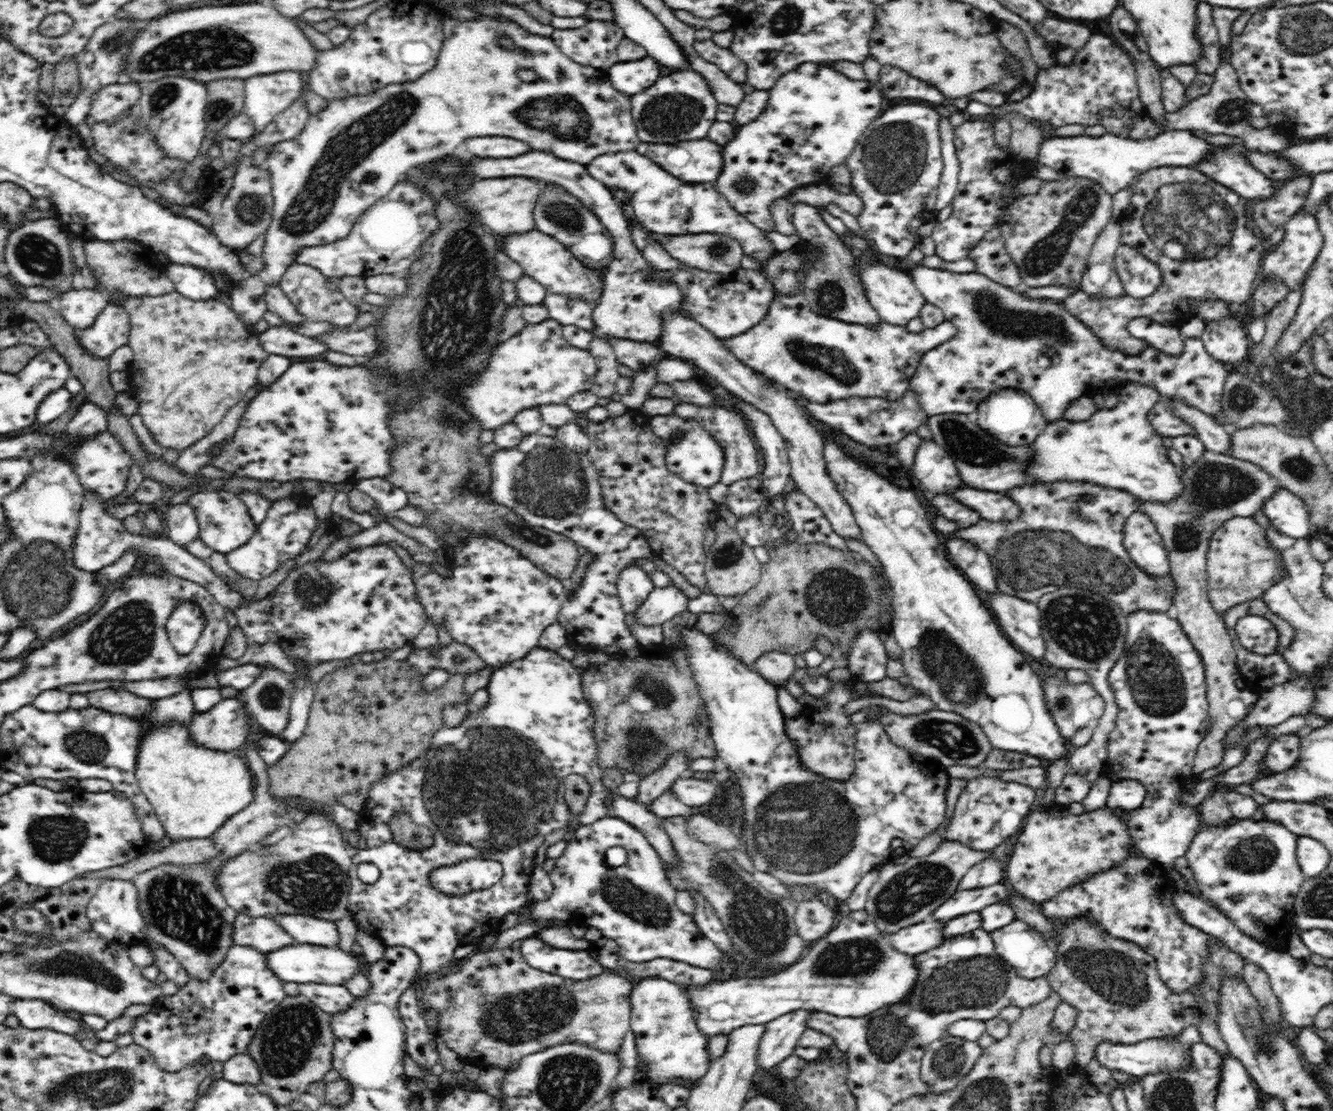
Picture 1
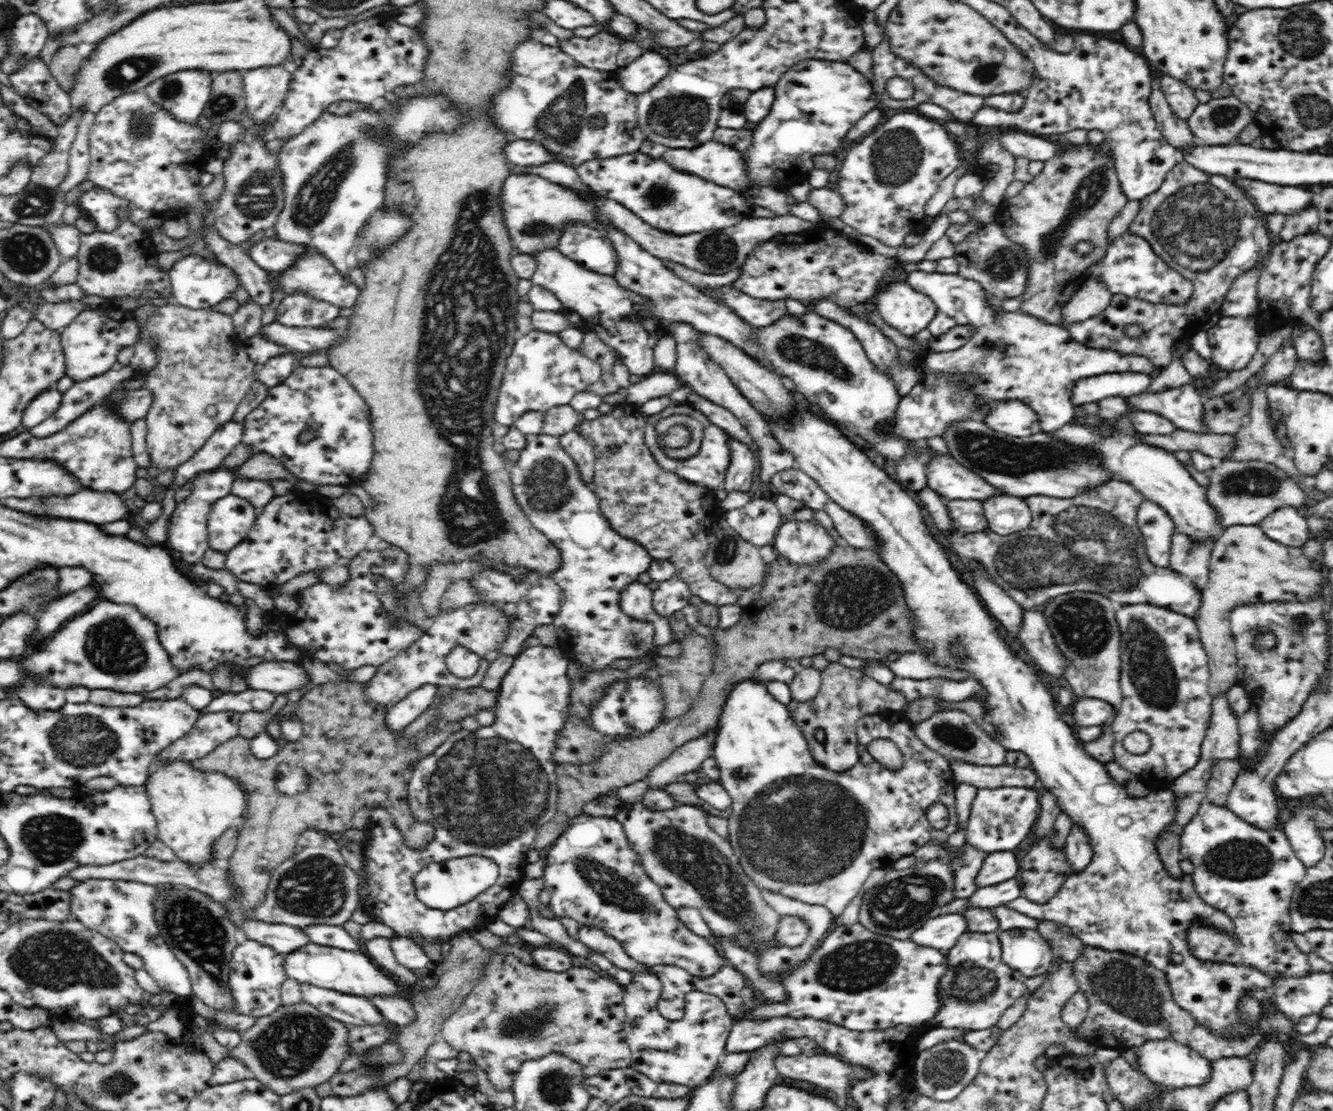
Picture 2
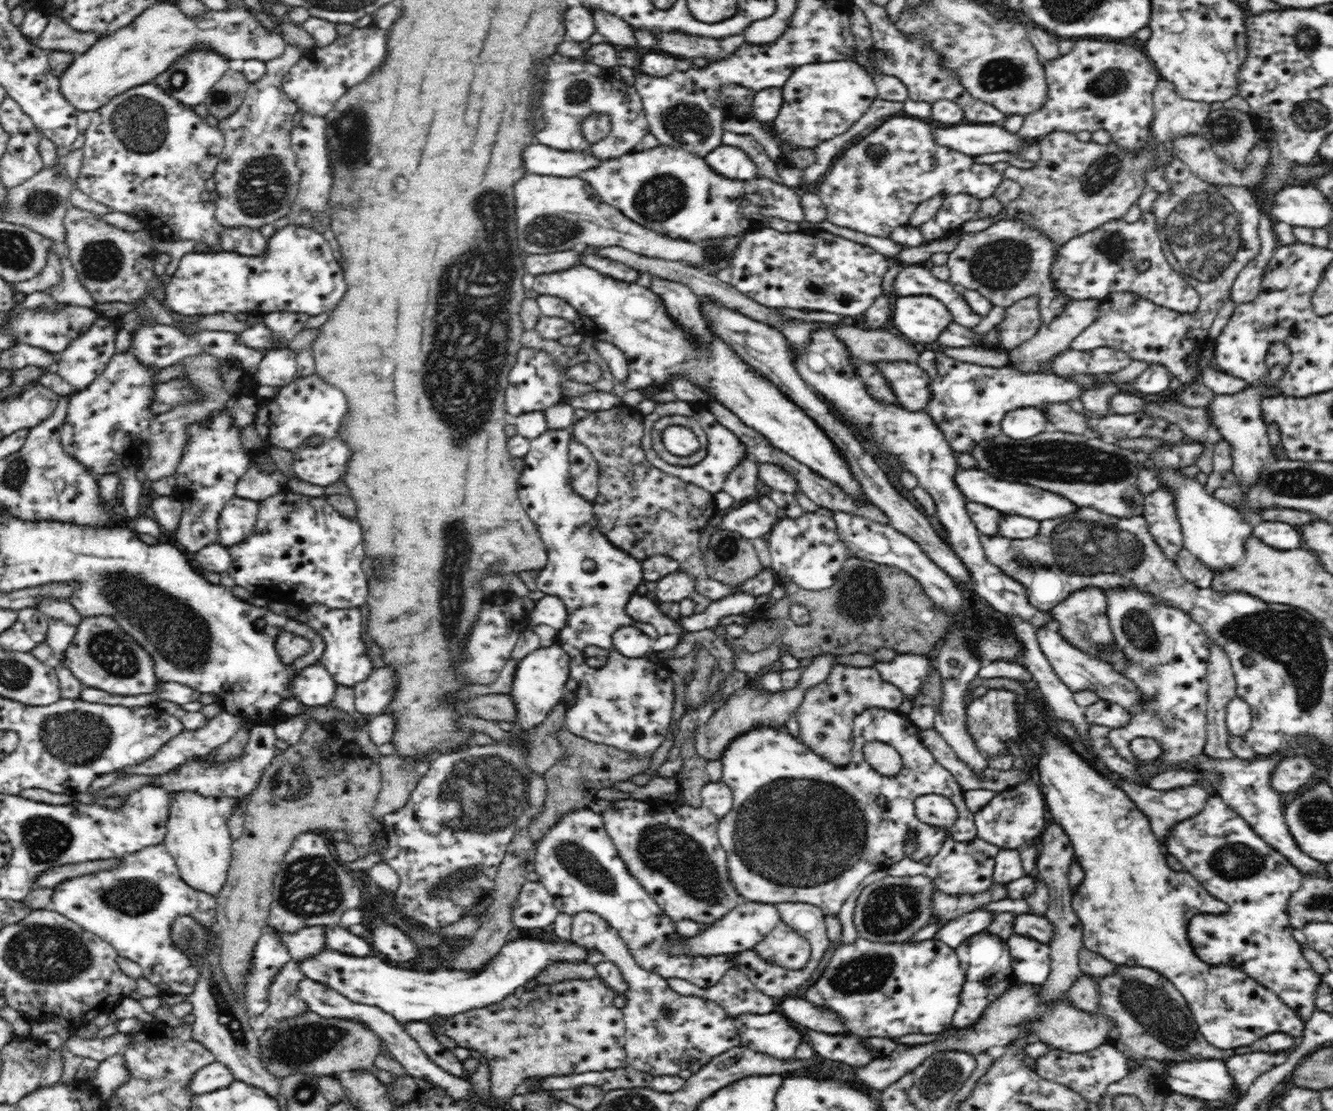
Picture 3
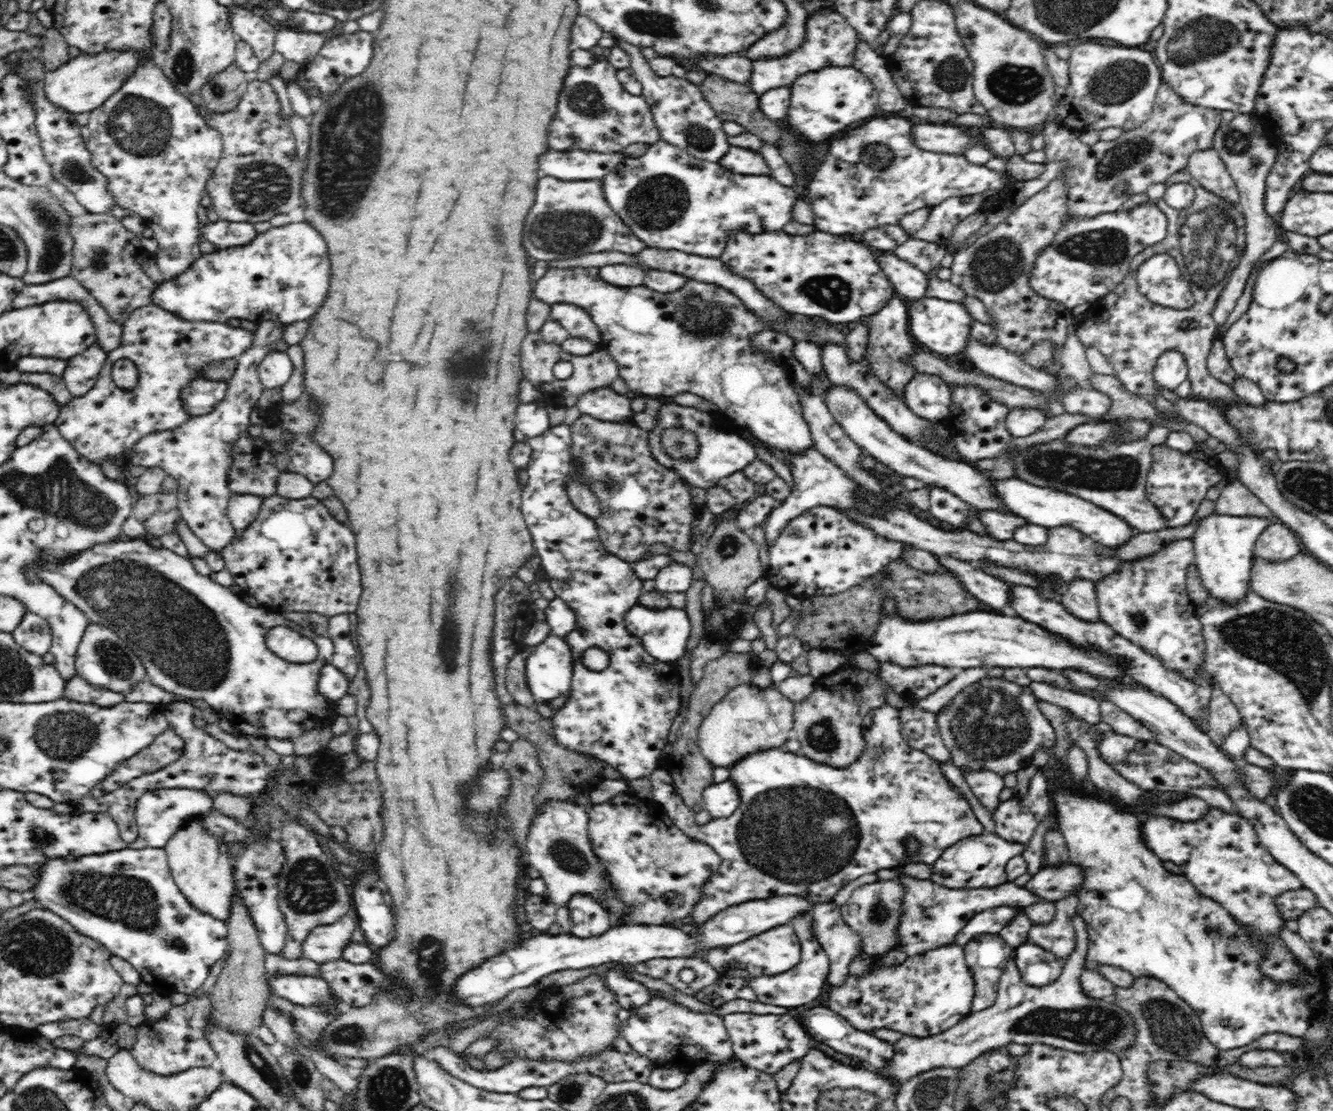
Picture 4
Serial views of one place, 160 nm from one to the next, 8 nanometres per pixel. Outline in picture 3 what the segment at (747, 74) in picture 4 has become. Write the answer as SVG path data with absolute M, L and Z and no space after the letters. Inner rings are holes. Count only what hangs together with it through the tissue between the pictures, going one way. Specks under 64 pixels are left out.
M670 32L655 38L665 54L691 60L704 57L708 64L733 57L733 54L745 44L745 36L730 36L715 40Z

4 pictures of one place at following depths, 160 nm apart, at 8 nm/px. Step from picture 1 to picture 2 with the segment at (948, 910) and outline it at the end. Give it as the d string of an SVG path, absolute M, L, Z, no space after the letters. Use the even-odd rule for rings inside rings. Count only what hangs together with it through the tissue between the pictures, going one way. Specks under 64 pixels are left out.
M1014 878L1000 884L980 887L970 898L969 904L976 907L990 908L999 907L1012 900L1022 897L1022 889L1019 880Z

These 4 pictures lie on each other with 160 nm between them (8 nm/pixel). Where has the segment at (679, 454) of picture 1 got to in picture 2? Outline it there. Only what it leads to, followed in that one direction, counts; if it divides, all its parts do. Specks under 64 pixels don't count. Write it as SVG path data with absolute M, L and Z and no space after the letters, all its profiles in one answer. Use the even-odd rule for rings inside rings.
M678 404L678 405L670 405L664 408L662 412L658 412L653 415L648 415L646 418L645 424L645 444L648 446L651 451L651 455L654 458L654 461L667 472L672 474L676 474L679 478L682 478L684 481L705 487L710 490L717 490L722 488L725 484L725 476L727 475L728 468L731 462L731 440L729 434L722 430L719 426L716 426L702 411L696 410L690 404ZM671 414L687 414L692 418L698 420L703 426L703 439L702 446L696 456L692 456L692 458L688 458L688 460L672 460L672 458L667 458L664 455L664 452L660 450L658 446L658 442L656 442L656 433L654 431L654 425L658 420L662 420L662 418L666 418L666 416L670 416Z

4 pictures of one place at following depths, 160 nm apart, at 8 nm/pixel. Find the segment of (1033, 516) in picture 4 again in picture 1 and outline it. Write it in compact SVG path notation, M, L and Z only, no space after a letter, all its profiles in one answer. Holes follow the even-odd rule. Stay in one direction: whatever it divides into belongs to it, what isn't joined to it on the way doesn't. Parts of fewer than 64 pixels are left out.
M922 440L914 456L914 477L935 496L968 488L950 456L935 441Z

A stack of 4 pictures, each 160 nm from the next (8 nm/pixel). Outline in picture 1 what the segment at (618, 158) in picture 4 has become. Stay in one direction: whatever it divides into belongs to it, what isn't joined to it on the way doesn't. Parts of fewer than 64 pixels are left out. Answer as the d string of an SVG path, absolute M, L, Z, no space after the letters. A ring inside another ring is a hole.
M483 136L470 138L464 142L465 154L470 152L481 158L506 158L515 157L532 150L531 146L524 141L516 140L510 137Z

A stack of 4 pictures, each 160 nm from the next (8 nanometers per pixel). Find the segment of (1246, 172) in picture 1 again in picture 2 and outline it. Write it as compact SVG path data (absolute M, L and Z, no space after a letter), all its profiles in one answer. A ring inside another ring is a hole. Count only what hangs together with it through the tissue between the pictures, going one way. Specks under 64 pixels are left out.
M1236 179L1235 183L1252 196L1258 210L1264 214L1301 213L1308 207L1316 207L1317 191L1308 191L1297 186L1268 184L1258 180Z

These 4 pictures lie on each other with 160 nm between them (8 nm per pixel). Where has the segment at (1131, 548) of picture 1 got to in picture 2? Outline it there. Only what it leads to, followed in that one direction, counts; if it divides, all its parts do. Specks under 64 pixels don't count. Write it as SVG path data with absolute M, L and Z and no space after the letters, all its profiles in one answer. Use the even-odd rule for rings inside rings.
M1145 498L1138 507L1137 514L1138 527L1143 534L1148 558L1156 566L1169 566L1171 540L1175 533L1174 522L1156 502Z

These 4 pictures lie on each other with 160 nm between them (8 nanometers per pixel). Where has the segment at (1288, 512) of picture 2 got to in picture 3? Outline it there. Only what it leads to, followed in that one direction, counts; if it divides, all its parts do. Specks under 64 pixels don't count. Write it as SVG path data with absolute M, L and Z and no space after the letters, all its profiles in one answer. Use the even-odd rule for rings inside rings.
M1260 521L1254 525L1253 535L1276 550L1292 550L1303 546L1297 527L1284 522Z

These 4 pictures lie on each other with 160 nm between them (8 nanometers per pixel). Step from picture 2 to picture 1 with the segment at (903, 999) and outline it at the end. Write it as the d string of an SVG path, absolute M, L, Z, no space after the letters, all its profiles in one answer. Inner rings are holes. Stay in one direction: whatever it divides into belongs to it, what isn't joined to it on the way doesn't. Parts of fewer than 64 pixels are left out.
M864 909L843 916L838 926L826 936L814 941L801 958L775 976L761 978L737 978L716 981L702 988L688 988L688 997L697 1011L697 1025L702 1034L716 1036L730 1034L746 1025L765 1025L783 1014L798 1011L826 1013L835 1017L860 1018L876 1013L880 1009L890 1009L894 1005L908 1002L919 977L916 957L894 949L887 936L882 933Z

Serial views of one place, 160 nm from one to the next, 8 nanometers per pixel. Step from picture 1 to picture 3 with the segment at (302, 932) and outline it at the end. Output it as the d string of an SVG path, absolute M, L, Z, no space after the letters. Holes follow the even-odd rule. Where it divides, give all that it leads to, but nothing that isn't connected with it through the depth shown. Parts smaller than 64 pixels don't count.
M328 927L326 930L328 950L356 958L366 958L372 954L372 945L367 936L354 936L342 927Z

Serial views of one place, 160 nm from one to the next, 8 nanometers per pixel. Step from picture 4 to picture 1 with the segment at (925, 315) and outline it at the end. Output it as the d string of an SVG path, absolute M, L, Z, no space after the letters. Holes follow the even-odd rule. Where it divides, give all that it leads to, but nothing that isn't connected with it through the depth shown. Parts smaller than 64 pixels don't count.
M857 256L856 263L862 284L866 289L866 296L882 321L894 326L905 327L913 318L920 316L922 307L927 302L910 273L899 270L897 266L888 267L880 261L868 261L864 256Z

